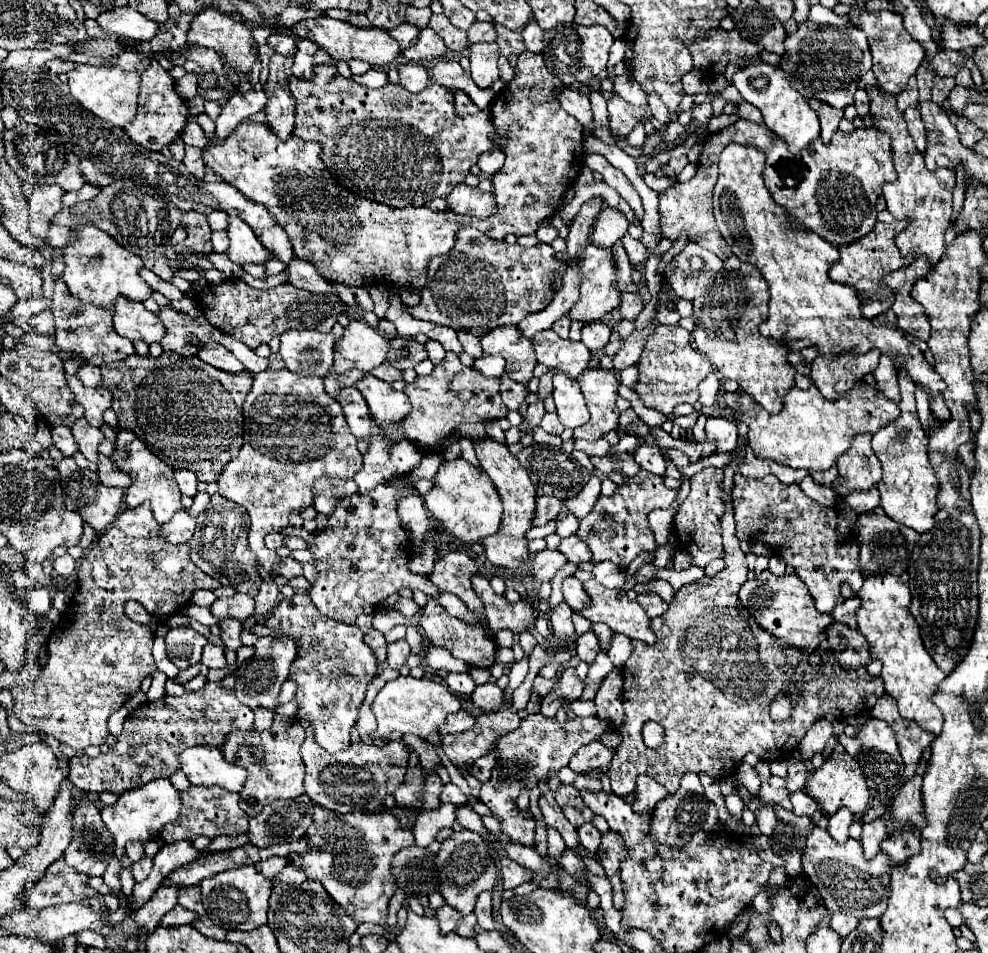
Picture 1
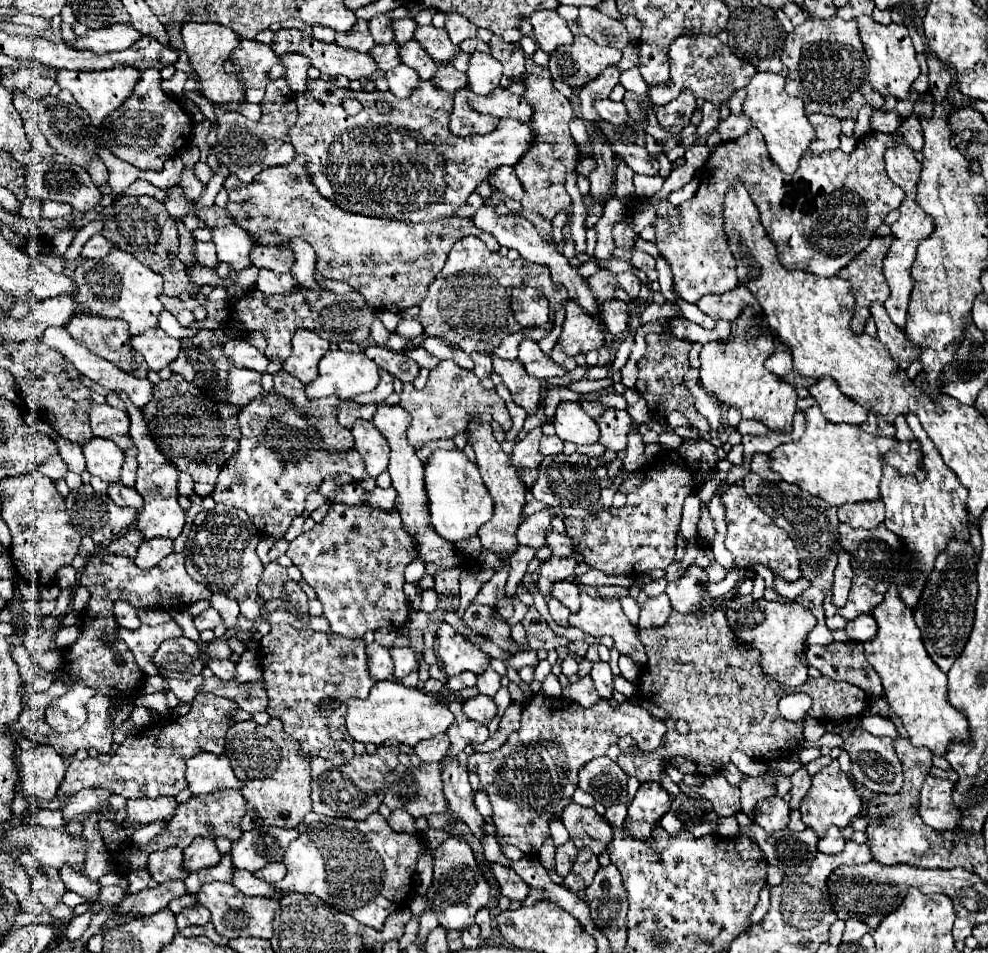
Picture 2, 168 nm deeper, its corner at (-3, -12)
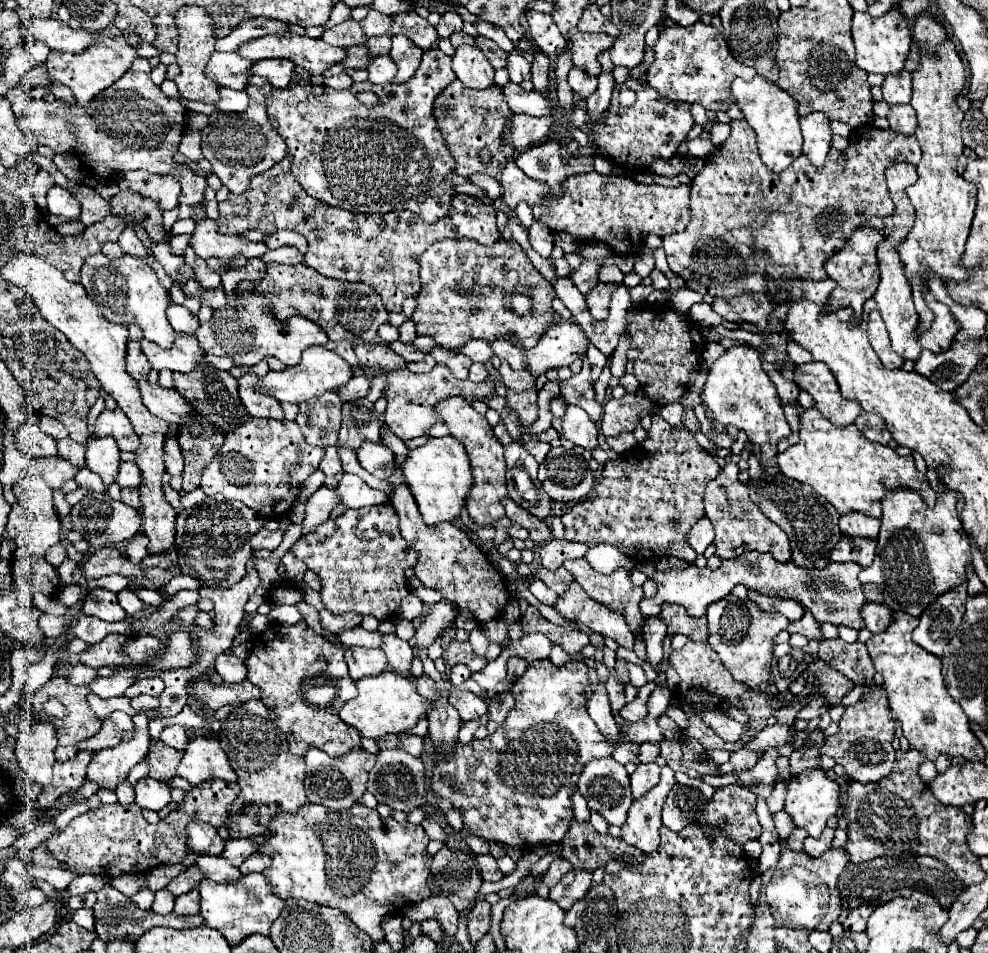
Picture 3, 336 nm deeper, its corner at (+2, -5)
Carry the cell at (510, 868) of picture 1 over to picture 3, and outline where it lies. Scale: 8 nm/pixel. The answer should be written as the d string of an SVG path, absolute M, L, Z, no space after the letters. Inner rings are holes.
M490 853L488 855L476 855L476 861L478 861L478 871L480 871L484 881L502 881L504 879L504 873L498 869L496 859Z

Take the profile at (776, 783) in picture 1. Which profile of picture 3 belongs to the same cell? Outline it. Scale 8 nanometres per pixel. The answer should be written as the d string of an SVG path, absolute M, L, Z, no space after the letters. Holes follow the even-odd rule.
M740 785L718 787L714 799L696 821L720 827L726 837L736 843L758 839L762 833L762 825L756 817L756 793Z

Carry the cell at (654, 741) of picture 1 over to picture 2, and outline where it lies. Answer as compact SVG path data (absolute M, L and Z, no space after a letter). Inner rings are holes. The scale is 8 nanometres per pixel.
M535 692L529 706L523 708L521 728L499 750L471 754L467 770L479 776L481 790L491 800L497 838L517 846L527 856L537 856L549 838L549 822L555 814L563 814L565 804L571 802L579 782L577 774L589 760L605 756L607 748L627 734L637 740L643 752L653 752L661 746L665 730L665 722L631 702L623 702L617 710L603 700L591 708L583 708L567 698Z

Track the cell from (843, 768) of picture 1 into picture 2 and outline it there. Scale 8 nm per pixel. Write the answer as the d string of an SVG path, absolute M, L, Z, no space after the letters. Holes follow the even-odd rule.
M833 760L827 768L823 768L819 774L813 776L813 784L799 804L803 824L807 828L815 830L815 834L819 838L823 838L827 834L829 826L839 826L839 828L849 826L861 814L861 808L863 808L863 802L861 802L859 794L855 792L855 788L849 784L847 774L839 768L837 760Z

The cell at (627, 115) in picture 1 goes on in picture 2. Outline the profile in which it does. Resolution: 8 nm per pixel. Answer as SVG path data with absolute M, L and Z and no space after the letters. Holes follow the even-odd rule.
M603 98L603 100L595 100L593 106L595 106L599 118L613 126L625 126L625 122L629 122L627 108L623 102L613 102L611 98Z

